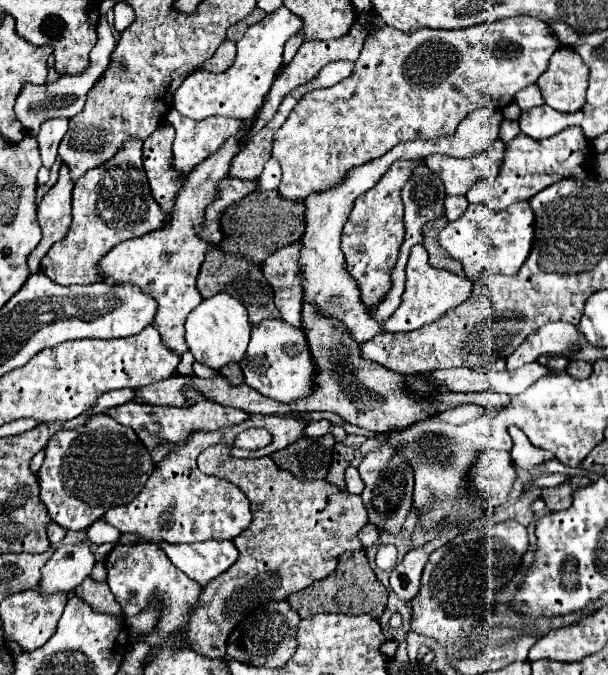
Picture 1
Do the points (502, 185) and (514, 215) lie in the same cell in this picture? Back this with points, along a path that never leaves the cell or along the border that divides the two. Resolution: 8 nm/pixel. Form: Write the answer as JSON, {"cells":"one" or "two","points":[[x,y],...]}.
{"cells":"two","points":[[470,203],[484,204],[486,207],[491,208],[491,210],[501,211],[506,210],[510,205],[516,204],[517,202],[529,201]]}

